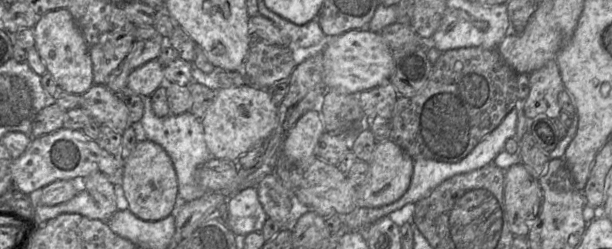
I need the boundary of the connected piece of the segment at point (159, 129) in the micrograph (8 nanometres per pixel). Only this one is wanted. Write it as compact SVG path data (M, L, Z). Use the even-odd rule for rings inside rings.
M144 96L144 112L140 122L146 139L159 144L170 156L178 179L178 193L181 202L188 202L204 196L207 192L196 181L197 169L211 157L206 146L201 119L191 111L178 115L157 117L152 109L151 97Z

